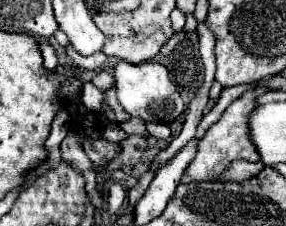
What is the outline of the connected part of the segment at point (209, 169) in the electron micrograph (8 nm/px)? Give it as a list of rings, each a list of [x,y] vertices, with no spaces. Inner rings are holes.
[[[259,86],[251,92],[245,92],[243,96],[239,96],[237,100],[233,100],[229,104],[229,108],[223,112],[219,122],[213,124],[207,130],[207,134],[201,138],[199,152],[193,158],[193,162],[189,164],[189,168],[185,170],[183,182],[205,182],[205,180],[213,182],[213,180],[219,180],[219,176],[225,174],[229,164],[235,160],[247,160],[247,162],[259,160],[259,154],[255,154],[255,146],[251,146],[251,140],[247,138],[247,114],[251,114],[251,110],[255,108],[255,98],[263,92],[267,92],[267,88]]]

